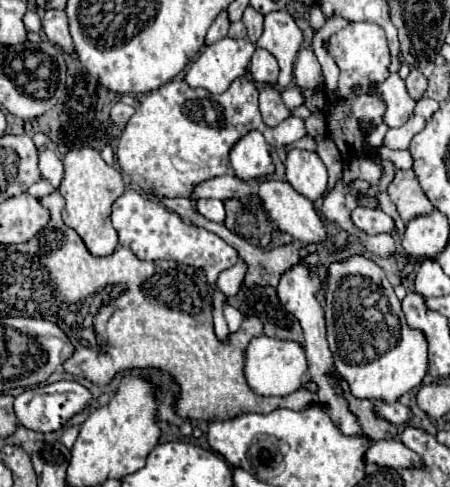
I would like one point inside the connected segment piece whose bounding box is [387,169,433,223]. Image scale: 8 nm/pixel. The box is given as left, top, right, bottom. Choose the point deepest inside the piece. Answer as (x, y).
(405, 191)

